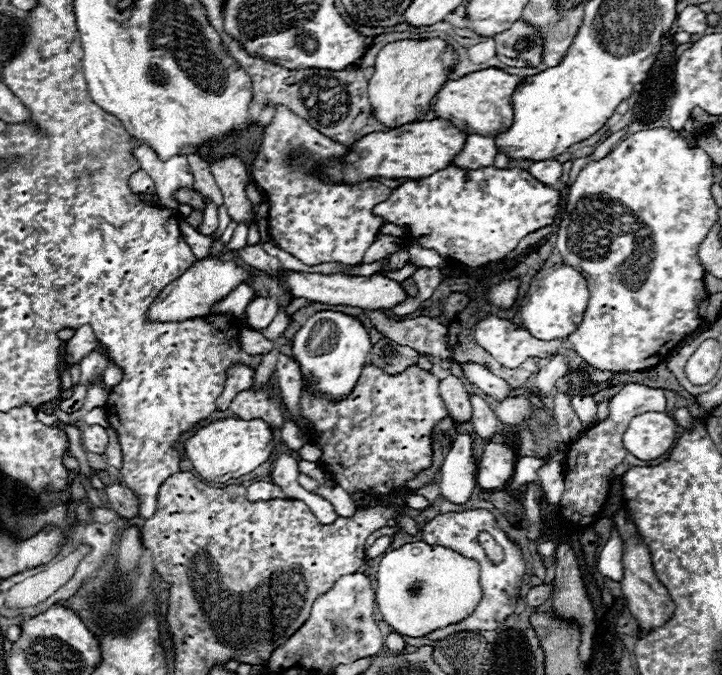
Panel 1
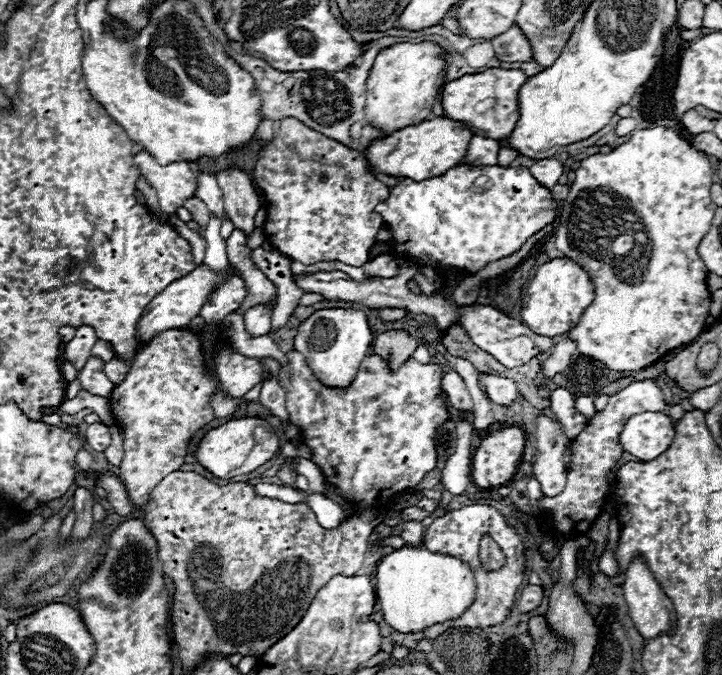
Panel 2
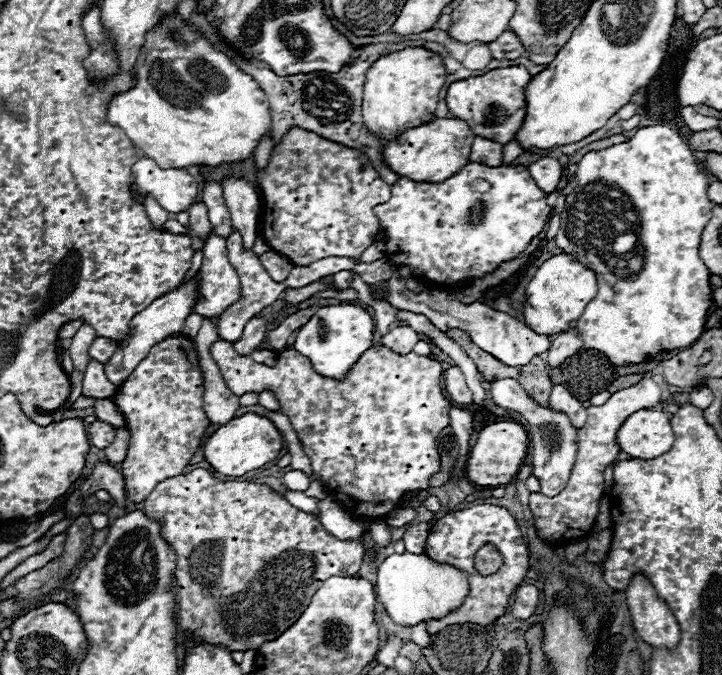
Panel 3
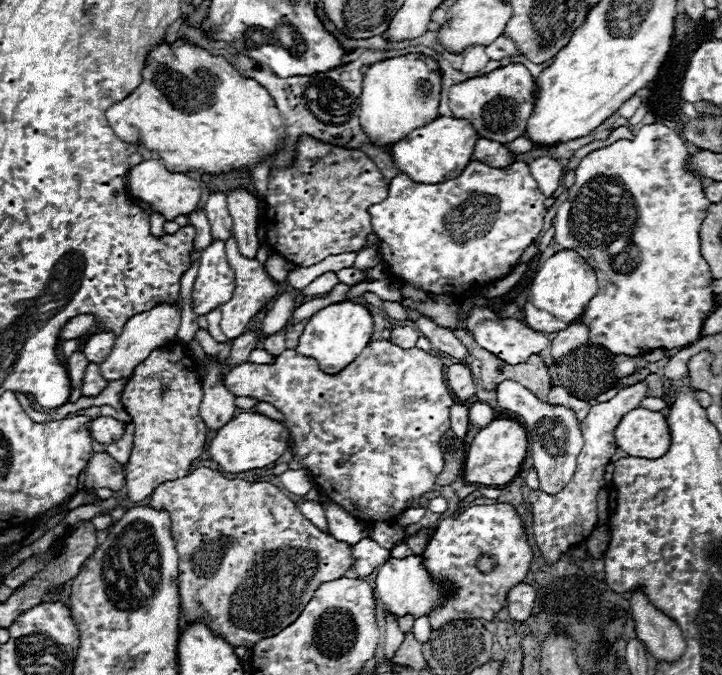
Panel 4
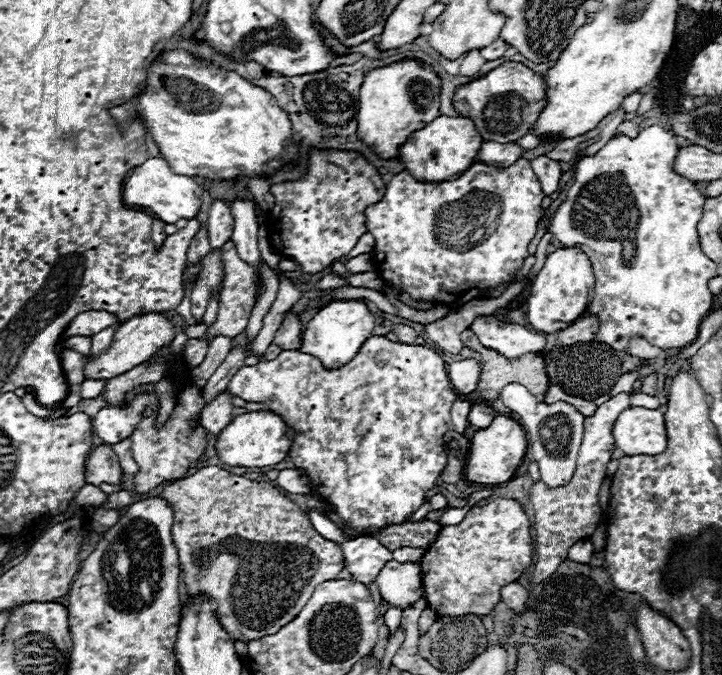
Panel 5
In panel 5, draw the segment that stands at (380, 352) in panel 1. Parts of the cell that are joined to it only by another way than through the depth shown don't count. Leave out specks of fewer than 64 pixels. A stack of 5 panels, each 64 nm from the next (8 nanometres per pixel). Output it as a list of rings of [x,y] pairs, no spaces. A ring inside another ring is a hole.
[[[394,324],[392,326],[392,332],[396,334],[398,342],[402,342],[402,344],[414,344],[416,338],[418,338],[416,330],[410,328],[410,326],[404,326],[404,324]]]

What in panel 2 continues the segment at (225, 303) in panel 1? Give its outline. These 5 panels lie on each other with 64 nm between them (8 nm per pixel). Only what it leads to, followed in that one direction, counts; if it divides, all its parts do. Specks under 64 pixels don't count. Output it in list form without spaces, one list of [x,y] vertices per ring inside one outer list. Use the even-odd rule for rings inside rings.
[[[232,276],[224,286],[220,286],[210,302],[200,310],[200,316],[204,318],[206,324],[216,324],[220,320],[224,320],[228,314],[236,312],[244,298],[246,298],[246,286],[244,286],[244,280],[240,276]]]

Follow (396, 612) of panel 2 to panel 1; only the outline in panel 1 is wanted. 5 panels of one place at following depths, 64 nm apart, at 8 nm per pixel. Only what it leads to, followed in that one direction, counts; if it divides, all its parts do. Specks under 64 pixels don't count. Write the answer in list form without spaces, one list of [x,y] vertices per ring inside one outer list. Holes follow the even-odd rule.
[[[410,542],[386,552],[376,572],[376,606],[382,618],[404,636],[420,638],[468,618],[482,600],[480,564],[452,548]]]

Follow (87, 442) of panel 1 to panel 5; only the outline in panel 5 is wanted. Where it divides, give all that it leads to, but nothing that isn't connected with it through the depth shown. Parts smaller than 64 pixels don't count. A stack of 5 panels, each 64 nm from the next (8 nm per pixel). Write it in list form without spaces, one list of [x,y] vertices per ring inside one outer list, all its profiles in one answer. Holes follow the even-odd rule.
[[[140,396],[140,398],[136,398],[132,408],[124,406],[124,410],[118,410],[112,406],[104,406],[98,412],[98,416],[94,418],[94,424],[92,424],[94,434],[104,444],[116,444],[116,442],[128,438],[140,420],[142,408],[146,404],[154,404],[154,402],[158,402],[156,396]]]

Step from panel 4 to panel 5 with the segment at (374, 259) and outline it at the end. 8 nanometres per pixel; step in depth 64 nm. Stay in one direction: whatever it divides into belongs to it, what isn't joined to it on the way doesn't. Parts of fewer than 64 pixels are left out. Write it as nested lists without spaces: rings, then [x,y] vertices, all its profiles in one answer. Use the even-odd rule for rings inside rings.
[[[368,252],[368,254],[360,254],[360,256],[352,258],[346,266],[348,266],[350,272],[358,274],[358,272],[374,272],[374,270],[376,270],[374,264],[376,264],[376,262],[374,262],[374,254]]]

